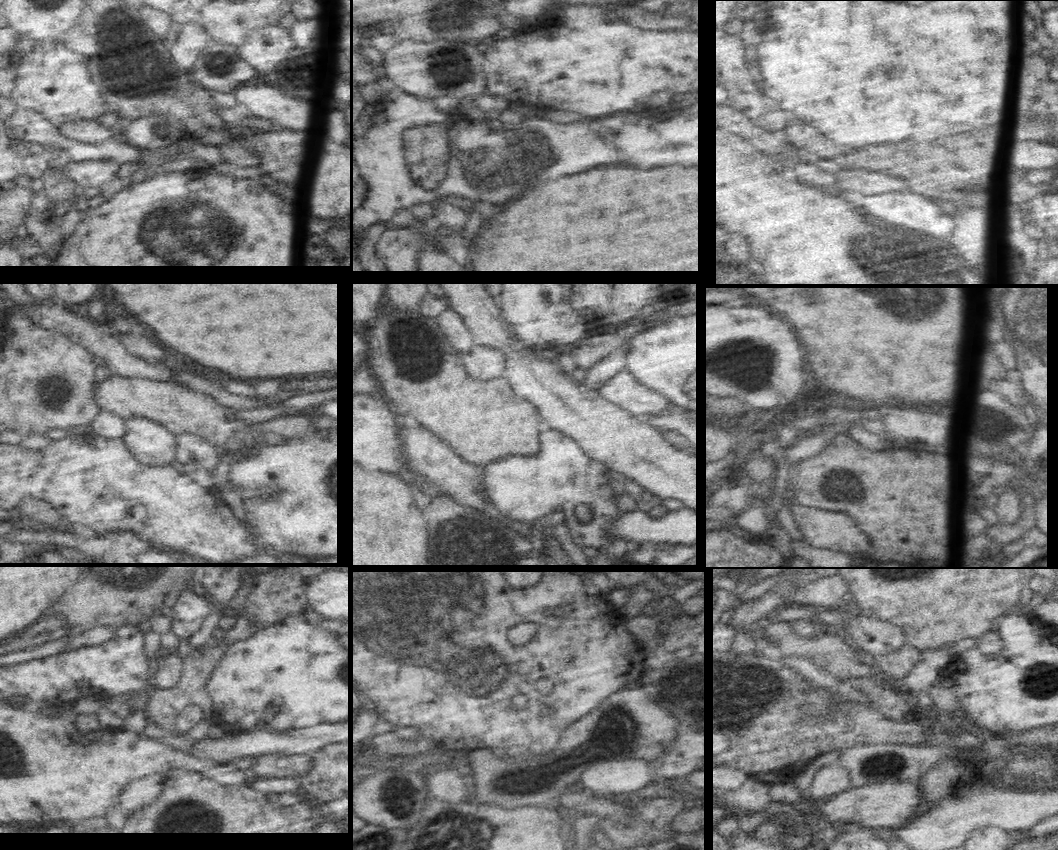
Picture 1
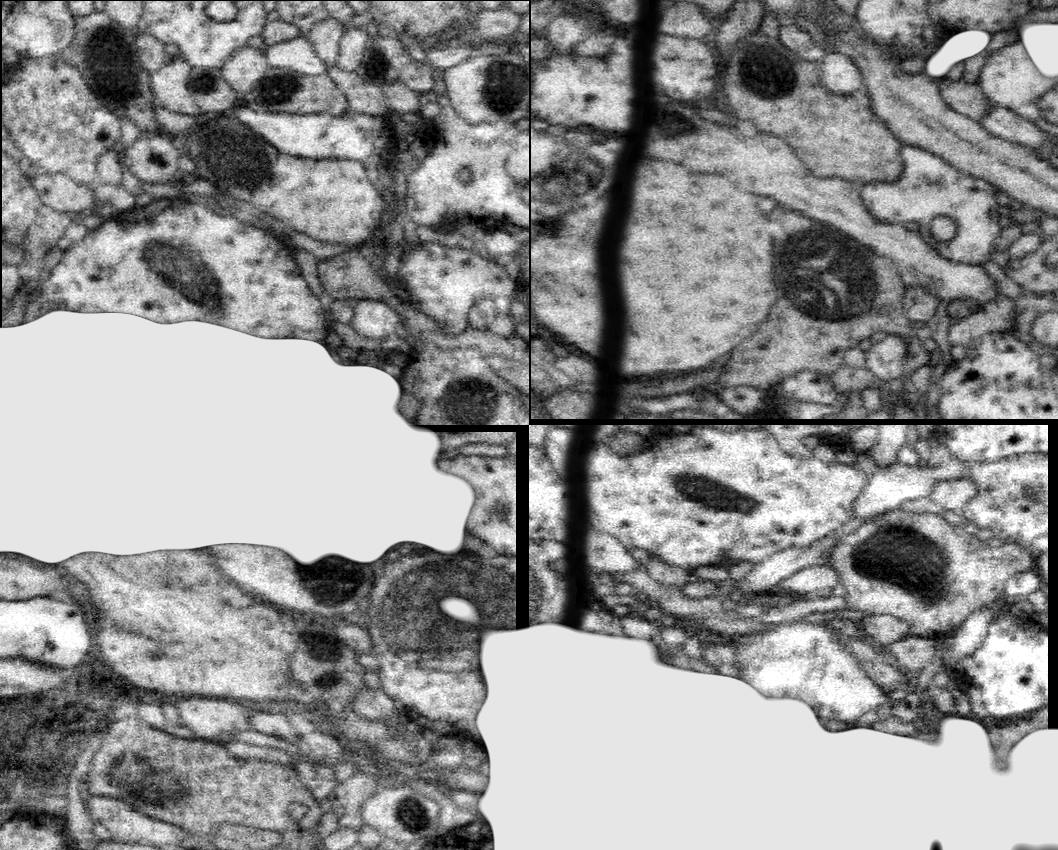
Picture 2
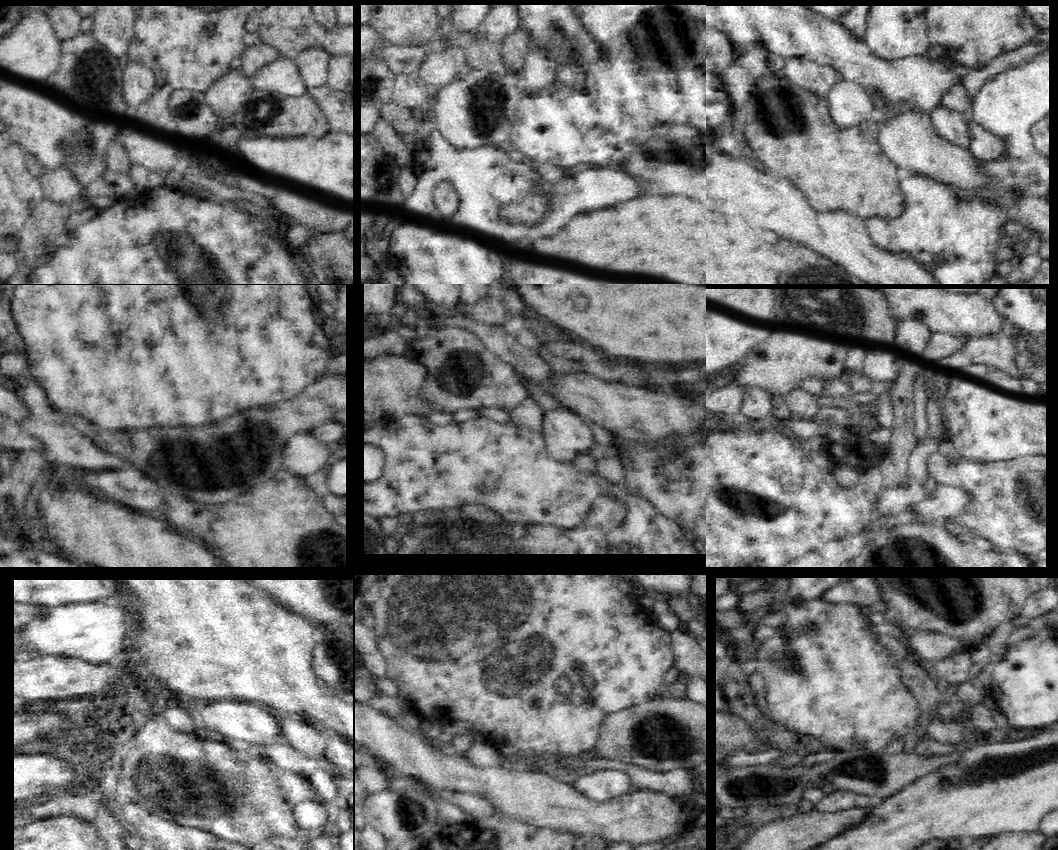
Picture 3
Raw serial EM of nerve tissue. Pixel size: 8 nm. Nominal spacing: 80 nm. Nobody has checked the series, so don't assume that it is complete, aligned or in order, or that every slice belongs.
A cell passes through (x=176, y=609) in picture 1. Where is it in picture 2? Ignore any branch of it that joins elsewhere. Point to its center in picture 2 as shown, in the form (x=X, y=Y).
(x=887, y=359)

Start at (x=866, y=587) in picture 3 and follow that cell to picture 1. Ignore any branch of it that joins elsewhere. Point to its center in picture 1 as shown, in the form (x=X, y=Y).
(x=826, y=592)

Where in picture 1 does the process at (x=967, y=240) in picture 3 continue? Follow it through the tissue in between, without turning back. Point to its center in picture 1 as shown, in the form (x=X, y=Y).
(x=560, y=477)

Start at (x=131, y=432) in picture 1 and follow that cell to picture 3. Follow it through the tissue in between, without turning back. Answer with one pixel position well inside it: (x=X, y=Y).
(x=566, y=437)

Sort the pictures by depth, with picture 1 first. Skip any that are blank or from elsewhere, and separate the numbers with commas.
1, 2, 3

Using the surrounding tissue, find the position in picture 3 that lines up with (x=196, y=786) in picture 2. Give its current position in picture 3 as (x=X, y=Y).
(x=215, y=789)

